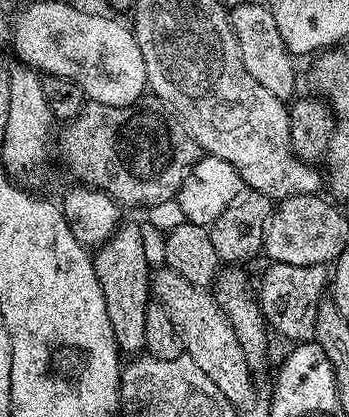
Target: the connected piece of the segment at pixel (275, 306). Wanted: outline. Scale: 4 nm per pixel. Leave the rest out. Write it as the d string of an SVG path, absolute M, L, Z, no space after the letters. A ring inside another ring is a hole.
M275 261L267 264L262 273L262 286L257 286L256 297L262 307L262 315L266 324L290 343L313 341L316 331L316 311L324 300L328 289L328 269L326 265L309 265L296 267L288 263Z

